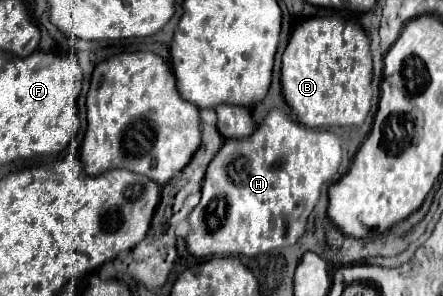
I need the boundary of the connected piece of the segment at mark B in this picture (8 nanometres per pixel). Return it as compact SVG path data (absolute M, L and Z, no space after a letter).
M337 16L311 17L299 23L283 53L281 89L287 105L307 127L363 125L371 109L373 61L369 37L359 23Z

